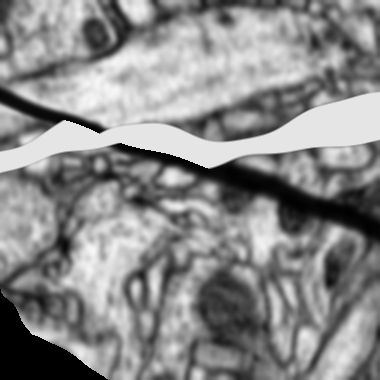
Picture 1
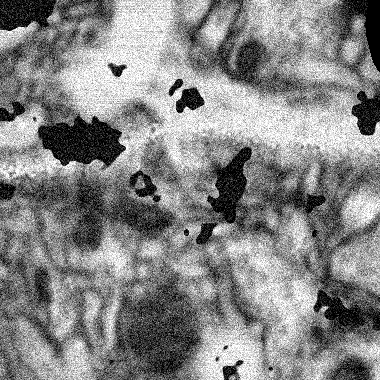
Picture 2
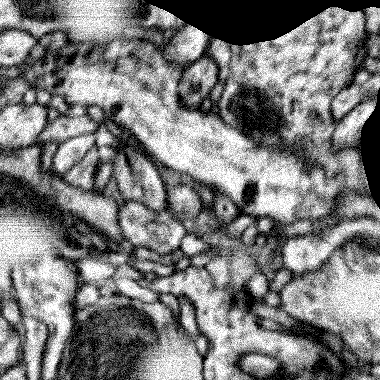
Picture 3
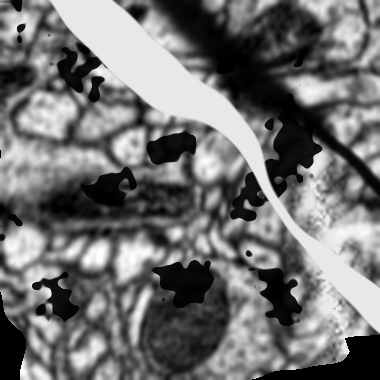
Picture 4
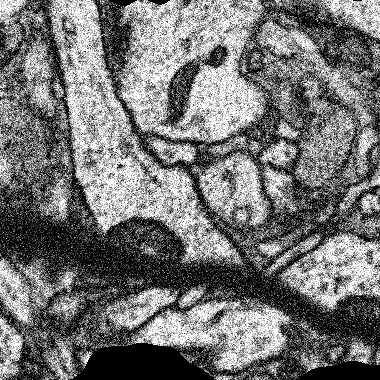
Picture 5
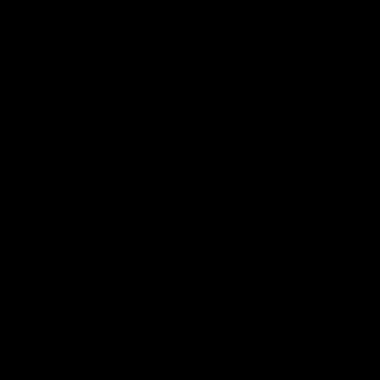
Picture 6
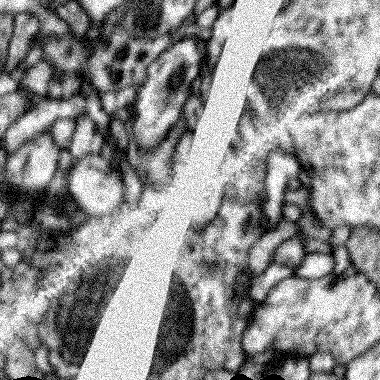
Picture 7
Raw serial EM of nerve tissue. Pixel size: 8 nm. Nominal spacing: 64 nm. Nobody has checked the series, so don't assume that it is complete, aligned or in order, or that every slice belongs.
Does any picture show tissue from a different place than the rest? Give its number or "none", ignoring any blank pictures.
5

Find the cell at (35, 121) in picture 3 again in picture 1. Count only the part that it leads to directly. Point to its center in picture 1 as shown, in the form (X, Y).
(344, 152)

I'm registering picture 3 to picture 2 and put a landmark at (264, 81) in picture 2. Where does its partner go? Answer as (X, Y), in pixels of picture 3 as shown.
(255, 129)

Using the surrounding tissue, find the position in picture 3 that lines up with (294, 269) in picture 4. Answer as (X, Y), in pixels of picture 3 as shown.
(208, 324)

